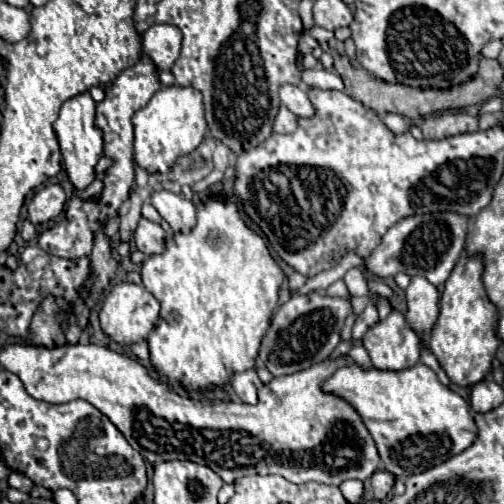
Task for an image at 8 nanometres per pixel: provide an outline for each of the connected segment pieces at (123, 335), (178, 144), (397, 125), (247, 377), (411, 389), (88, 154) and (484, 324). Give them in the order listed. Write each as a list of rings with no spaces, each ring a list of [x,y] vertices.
[[[120,282],[104,298],[100,310],[100,324],[102,330],[118,344],[134,344],[146,340],[148,332],[154,328],[158,320],[158,312],[160,312],[160,302],[144,286],[138,286],[134,282]]]
[[[162,86],[152,100],[132,116],[134,124],[134,158],[148,172],[166,172],[182,154],[200,146],[206,134],[202,92],[190,86]]]
[[[384,114],[384,116],[380,116],[380,120],[382,120],[394,134],[404,134],[404,132],[408,132],[408,122],[406,122],[406,118],[400,116],[400,114]]]
[[[246,370],[246,372],[238,372],[230,378],[230,384],[234,388],[234,392],[238,394],[238,398],[246,404],[256,404],[256,390],[262,386],[260,378],[256,376],[256,370]]]
[[[350,360],[350,364],[338,368],[328,380],[322,382],[322,392],[344,398],[360,414],[364,426],[368,428],[370,436],[376,442],[384,468],[396,478],[406,478],[406,476],[424,472],[428,468],[434,468],[446,462],[448,458],[456,456],[458,452],[466,450],[476,438],[476,424],[466,400],[458,396],[456,392],[452,392],[450,388],[442,386],[438,382],[436,372],[430,370],[422,362],[404,370],[378,370],[378,368],[366,370],[354,360]]]
[[[80,94],[76,98],[70,98],[64,102],[58,120],[54,122],[54,130],[58,134],[58,142],[60,142],[60,150],[62,150],[62,158],[64,158],[64,170],[68,174],[70,184],[76,190],[86,190],[94,178],[96,178],[96,164],[102,158],[102,148],[104,148],[104,140],[102,140],[102,130],[94,124],[94,116],[96,116],[96,102],[90,98],[90,94]]]
[[[462,252],[450,278],[446,280],[444,292],[440,296],[440,316],[430,336],[430,350],[438,358],[452,384],[464,388],[488,378],[494,354],[500,344],[494,334],[494,328],[496,306],[488,300],[482,284],[482,262],[480,258],[472,258]]]

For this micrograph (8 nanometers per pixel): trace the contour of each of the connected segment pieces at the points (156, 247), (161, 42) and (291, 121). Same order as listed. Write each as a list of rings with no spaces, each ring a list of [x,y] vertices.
[[[140,218],[138,226],[134,230],[134,242],[140,252],[144,252],[146,256],[158,254],[164,250],[164,240],[166,240],[166,232],[162,230],[160,224]]]
[[[152,24],[142,34],[142,52],[146,52],[162,72],[174,66],[180,50],[182,32],[178,32],[178,28],[174,28],[172,24]]]
[[[280,106],[276,120],[274,120],[274,132],[290,134],[290,132],[294,132],[296,122],[298,122],[298,116],[294,116],[294,112],[290,112],[286,106]]]

